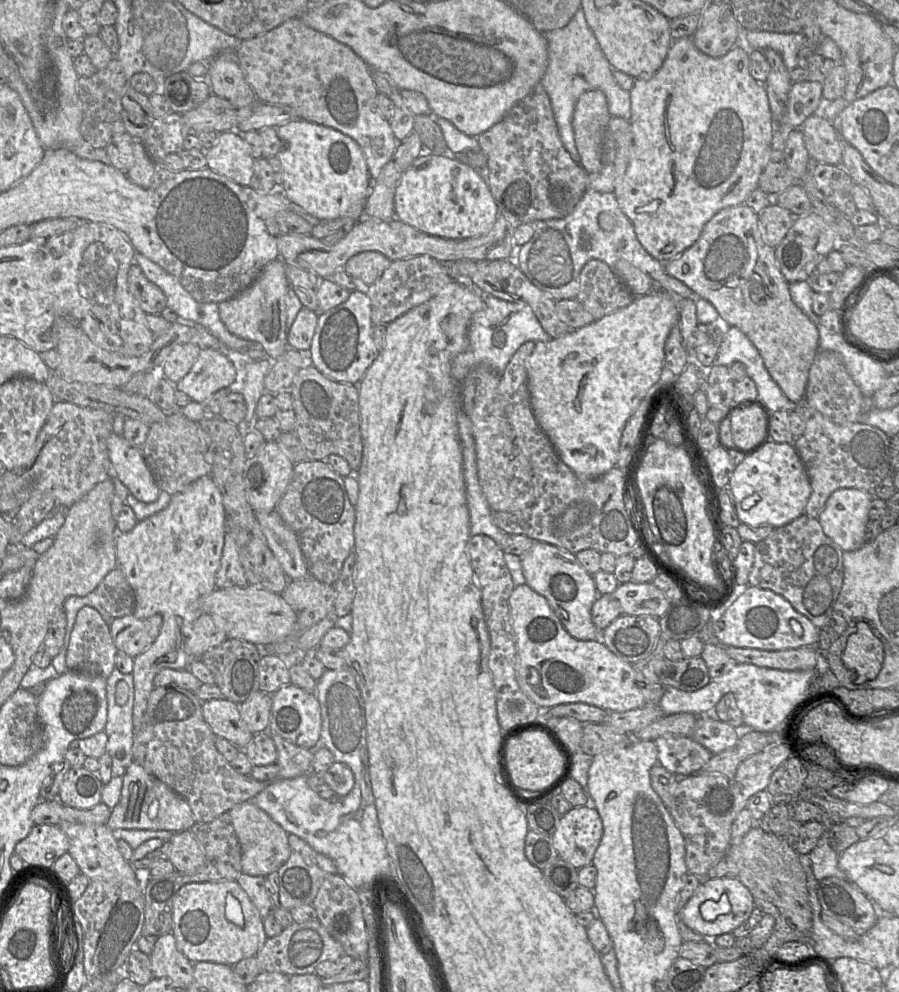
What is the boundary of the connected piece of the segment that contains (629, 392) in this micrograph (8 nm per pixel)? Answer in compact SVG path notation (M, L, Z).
M654 289L651 292L647 293L646 295L635 297L634 300L626 307L618 309L615 312L604 316L603 318L601 318L599 320L595 320L593 323L591 323L589 325L586 325L586 326L581 327L576 330L571 330L569 333L565 334L564 336L561 336L558 338L553 338L550 341L535 342L536 343L535 348L527 361L528 390L530 393L530 401L531 401L533 414L534 414L539 426L541 427L543 432L547 435L548 439L554 446L560 459L581 479L594 479L594 478L600 477L600 476L604 475L607 471L612 469L613 467L616 467L616 463L618 460L618 452L619 452L619 448L620 448L620 441L621 441L622 433L623 433L624 427L626 425L626 422L628 421L630 416L634 413L634 411L640 404L641 400L644 399L647 395L653 394L653 393L650 393L650 389L660 379L660 376L661 376L661 373L662 373L662 370L664 367L665 342L666 342L666 339L667 339L672 327L679 321L678 299L687 299L687 298L675 298L675 297L673 297L673 295L669 294L668 292L666 292L662 289Z

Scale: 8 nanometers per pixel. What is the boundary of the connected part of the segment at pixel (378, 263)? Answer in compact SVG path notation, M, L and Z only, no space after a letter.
M364 251L351 257L344 265L344 271L370 286L381 277L390 264L391 260L382 253Z

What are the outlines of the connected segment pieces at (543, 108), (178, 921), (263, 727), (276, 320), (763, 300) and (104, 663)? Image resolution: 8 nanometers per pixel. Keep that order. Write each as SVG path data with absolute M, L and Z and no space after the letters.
M539 82L530 93L525 96L522 100L517 102L509 112L500 120L498 123L493 125L487 131L483 132L477 137L479 146L481 150L486 154L488 159L488 185L491 191L491 194L498 206L498 215L504 216L507 221L516 229L520 224L524 223L536 223L542 220L549 219L562 219L569 215L578 202L583 197L584 193L588 190L587 187L587 177L588 173L585 169L579 164L576 163L567 150L564 148L562 141L560 139L556 121L554 118L550 98L543 87L542 83Z
M237 881L195 882L183 885L176 893L173 901L173 930L178 949L192 962L214 962L234 966L242 959L253 957L260 951L266 942L266 934L263 927L263 918L256 907L250 901L246 892L239 886Z
M255 692L239 705L242 720L253 734L268 732L272 710L272 694Z
M280 258L272 260L248 288L218 304L220 319L230 333L246 340L259 342L267 354L276 360L288 349L287 290L285 263Z
M744 204L720 210L705 224L692 246L664 264L667 274L713 304L723 324L739 328L750 339L760 352L769 374L791 401L805 402L808 372L819 349L819 331L793 302L789 283L776 261L775 249L764 241L757 213Z
M90 606L82 607L77 613L71 633L66 656L68 671L108 679L112 671L116 668L116 656L118 652L111 635L109 624L107 624L95 608Z

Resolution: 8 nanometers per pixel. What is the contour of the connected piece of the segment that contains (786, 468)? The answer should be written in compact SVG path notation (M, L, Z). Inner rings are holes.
M768 441L762 448L745 456L728 482L735 500L740 523L750 526L786 525L805 513L811 486L805 466L791 443Z

